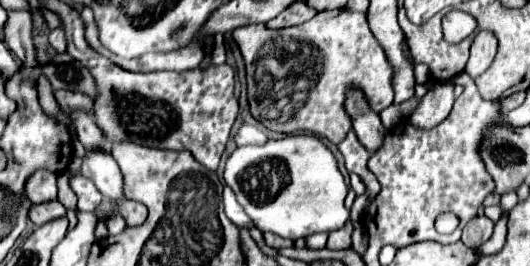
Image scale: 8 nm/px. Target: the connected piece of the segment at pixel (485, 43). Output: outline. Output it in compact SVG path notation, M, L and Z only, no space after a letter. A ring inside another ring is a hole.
M481 31L474 36L470 46L470 58L466 64L466 72L476 78L482 74L494 60L496 54L496 38L491 32Z

